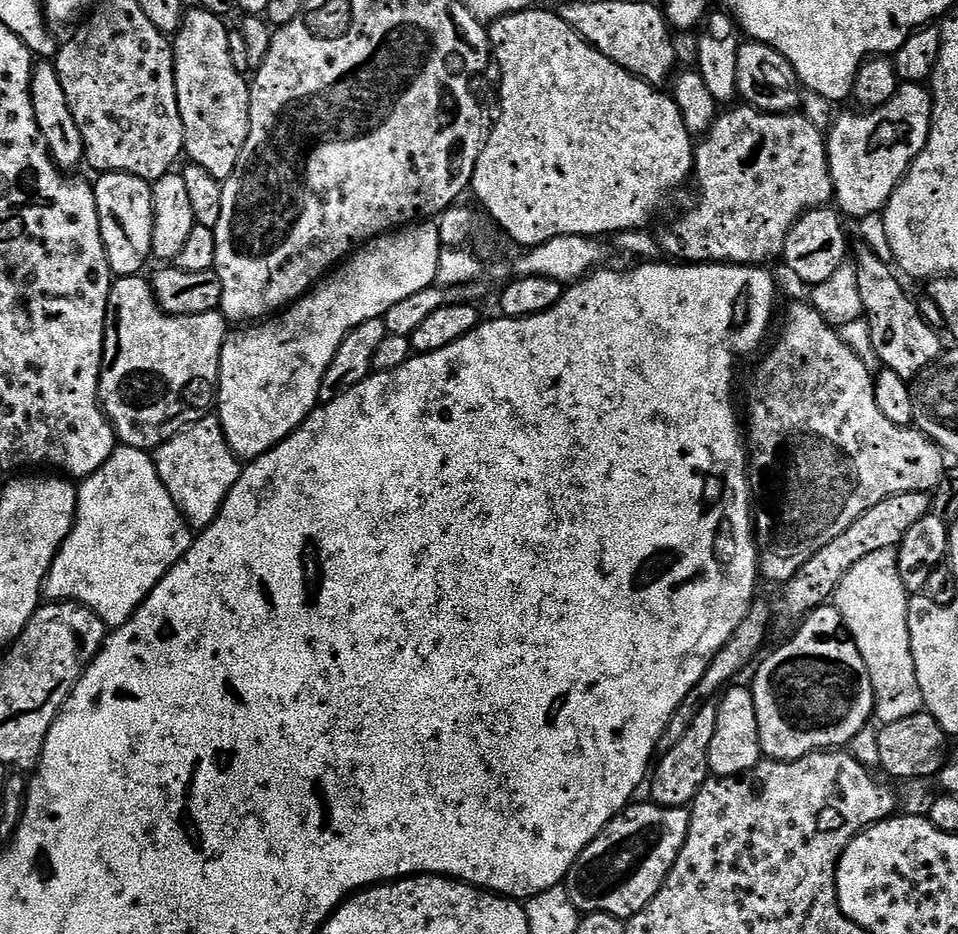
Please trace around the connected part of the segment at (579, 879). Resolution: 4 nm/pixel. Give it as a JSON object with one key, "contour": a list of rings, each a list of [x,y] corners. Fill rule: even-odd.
{"contour":[[[633,802],[629,804],[596,835],[594,842],[590,842],[590,846],[586,846],[586,850],[582,850],[582,854],[578,854],[574,866],[568,871],[566,887],[570,902],[581,914],[601,912],[621,918],[637,916],[666,882],[666,878],[686,842],[689,809],[687,807],[663,808],[655,802],[647,803]]]}

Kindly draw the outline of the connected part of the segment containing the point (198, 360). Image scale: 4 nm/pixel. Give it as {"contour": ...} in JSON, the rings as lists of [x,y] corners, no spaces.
{"contour":[[[143,275],[121,276],[113,279],[110,298],[108,299],[108,317],[104,327],[104,361],[100,367],[100,406],[104,409],[108,423],[112,425],[116,432],[116,439],[121,445],[129,448],[143,448],[145,450],[155,450],[171,438],[177,436],[183,428],[201,420],[213,407],[218,396],[218,385],[220,383],[220,355],[222,346],[230,335],[230,324],[223,312],[207,312],[206,314],[190,314],[189,316],[172,316],[168,312],[160,309],[160,304],[156,296],[152,293],[151,283]]]}

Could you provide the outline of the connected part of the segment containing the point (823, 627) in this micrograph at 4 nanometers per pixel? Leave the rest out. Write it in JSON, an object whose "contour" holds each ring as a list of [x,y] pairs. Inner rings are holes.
{"contour":[[[835,606],[816,608],[789,636],[792,637],[777,652],[759,661],[760,669],[750,681],[754,706],[758,710],[760,750],[770,760],[801,760],[811,752],[843,749],[869,724],[876,710],[872,683],[865,678],[868,675],[866,662],[862,662],[858,646],[846,634],[844,619]]]}

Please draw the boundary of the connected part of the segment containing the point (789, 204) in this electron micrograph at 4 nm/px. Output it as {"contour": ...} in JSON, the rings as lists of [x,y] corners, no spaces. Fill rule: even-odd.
{"contour":[[[732,106],[725,114],[717,115],[715,122],[707,136],[703,137],[694,148],[694,181],[700,187],[700,201],[696,208],[692,208],[676,225],[672,232],[676,235],[676,244],[684,251],[683,259],[688,262],[715,262],[718,264],[742,264],[745,266],[764,266],[767,260],[779,261],[784,254],[786,238],[790,230],[803,216],[814,211],[815,208],[823,208],[831,205],[834,200],[832,187],[832,172],[828,169],[828,146],[825,133],[820,133],[820,128],[812,120],[807,120],[801,114],[777,114],[774,112],[759,112],[751,106]]]}

